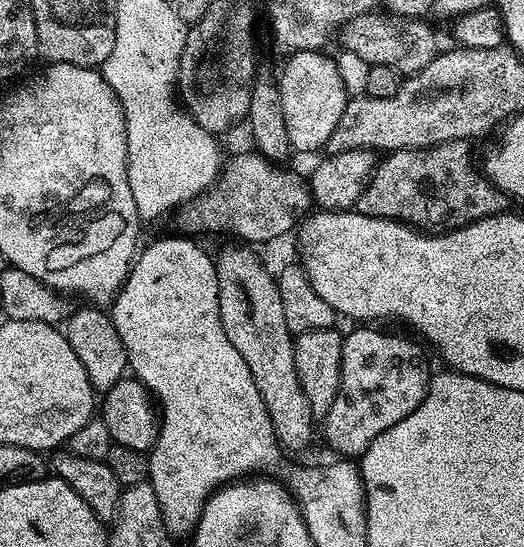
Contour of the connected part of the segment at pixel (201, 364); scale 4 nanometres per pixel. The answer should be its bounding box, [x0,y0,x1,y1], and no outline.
[112,237,276,527]

